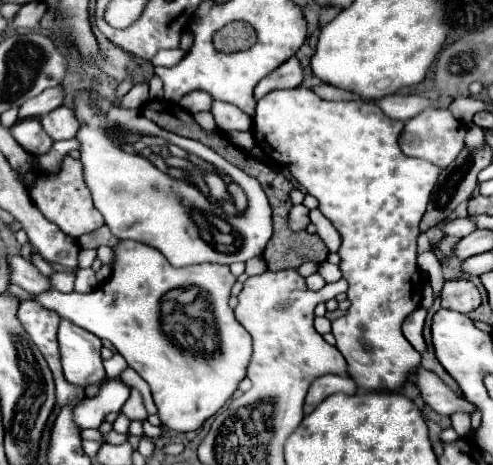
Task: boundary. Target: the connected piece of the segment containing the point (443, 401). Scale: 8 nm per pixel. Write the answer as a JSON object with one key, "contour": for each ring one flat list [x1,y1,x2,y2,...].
{"contour":[[418,370,416,382,418,382,418,388,420,388,424,402,440,416,452,416,456,412,472,414,476,410,474,404,466,402,462,396,456,396,434,372]]}

